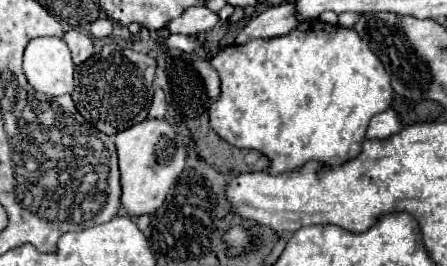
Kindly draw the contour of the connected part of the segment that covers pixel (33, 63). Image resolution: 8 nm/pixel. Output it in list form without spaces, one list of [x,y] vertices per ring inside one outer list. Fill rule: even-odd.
[[[34,38],[24,52],[24,74],[28,84],[46,94],[62,96],[74,90],[74,64],[62,38]]]

